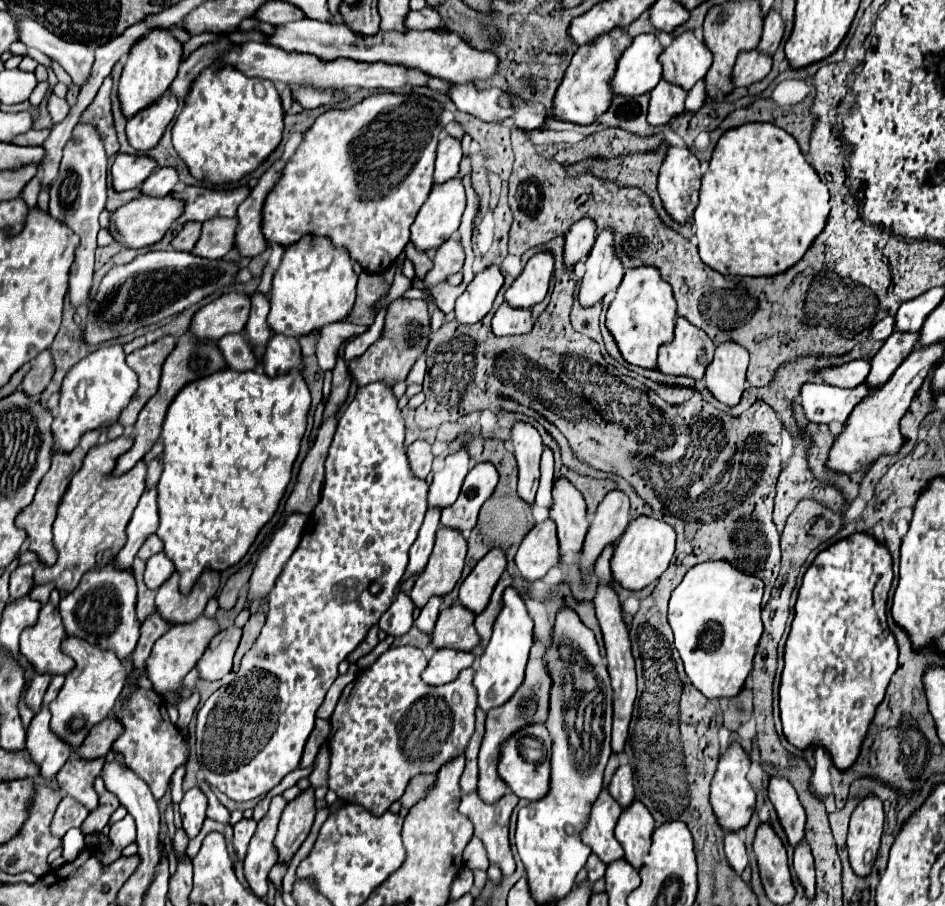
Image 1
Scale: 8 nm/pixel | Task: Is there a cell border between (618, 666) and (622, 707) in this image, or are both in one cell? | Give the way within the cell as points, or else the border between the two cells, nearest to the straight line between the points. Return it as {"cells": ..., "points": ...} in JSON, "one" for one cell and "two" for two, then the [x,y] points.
{"cells":"one","points":[[630,694]]}

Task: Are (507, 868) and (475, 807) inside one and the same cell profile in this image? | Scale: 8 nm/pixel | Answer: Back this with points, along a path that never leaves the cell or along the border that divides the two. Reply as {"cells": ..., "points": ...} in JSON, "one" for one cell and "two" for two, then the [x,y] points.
{"cells":"one","points":[[504,843]]}

